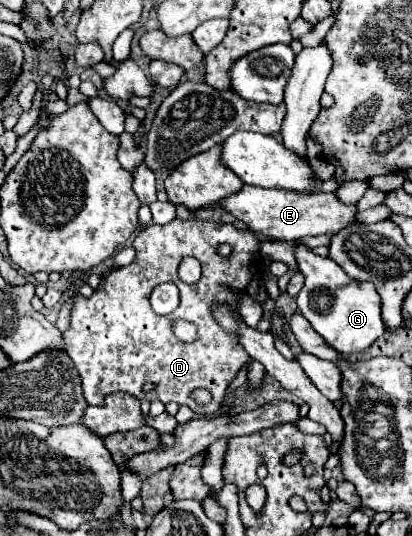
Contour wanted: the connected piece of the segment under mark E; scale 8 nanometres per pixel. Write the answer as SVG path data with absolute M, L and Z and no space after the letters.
M243 187L239 193L229 195L215 203L217 207L229 211L233 217L245 221L253 231L269 235L273 239L303 239L311 235L323 235L329 231L341 231L353 225L355 205L341 203L333 193L311 193L311 195L291 195L287 191L267 191L263 187Z

